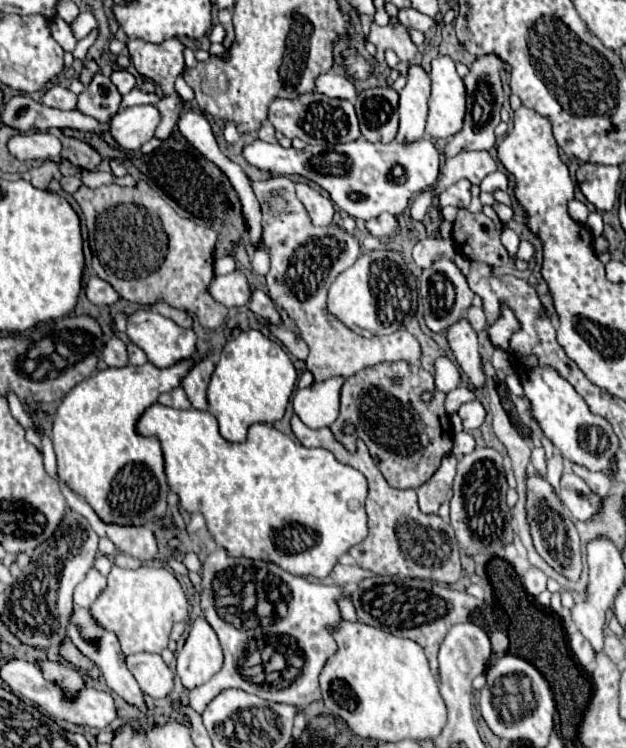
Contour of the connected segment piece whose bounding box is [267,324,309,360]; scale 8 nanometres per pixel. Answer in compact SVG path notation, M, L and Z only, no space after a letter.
M267 324L267 328L269 328L269 332L271 332L275 338L279 338L279 340L287 346L287 350L289 350L295 358L299 358L299 360L307 360L307 356L309 356L309 348L307 348L307 344L305 344L297 334L293 334L291 330L287 330L287 328L283 328L283 326Z

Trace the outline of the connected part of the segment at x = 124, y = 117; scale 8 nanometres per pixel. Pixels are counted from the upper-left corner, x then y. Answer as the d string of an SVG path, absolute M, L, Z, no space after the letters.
M153 104L129 106L113 116L111 136L125 150L139 150L147 140L153 138L159 120L161 116Z

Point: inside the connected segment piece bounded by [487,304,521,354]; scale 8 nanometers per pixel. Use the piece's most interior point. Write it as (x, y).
(500, 332)

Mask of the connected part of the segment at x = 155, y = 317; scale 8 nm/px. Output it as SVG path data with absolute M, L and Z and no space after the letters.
M139 310L129 316L129 322L135 324L135 344L149 354L153 366L169 368L197 356L193 330L185 330L153 310Z

